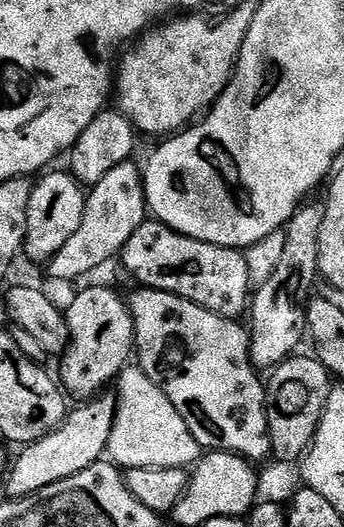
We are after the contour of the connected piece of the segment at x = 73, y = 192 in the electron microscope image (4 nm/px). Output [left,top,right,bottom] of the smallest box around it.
[23,171,86,263]

